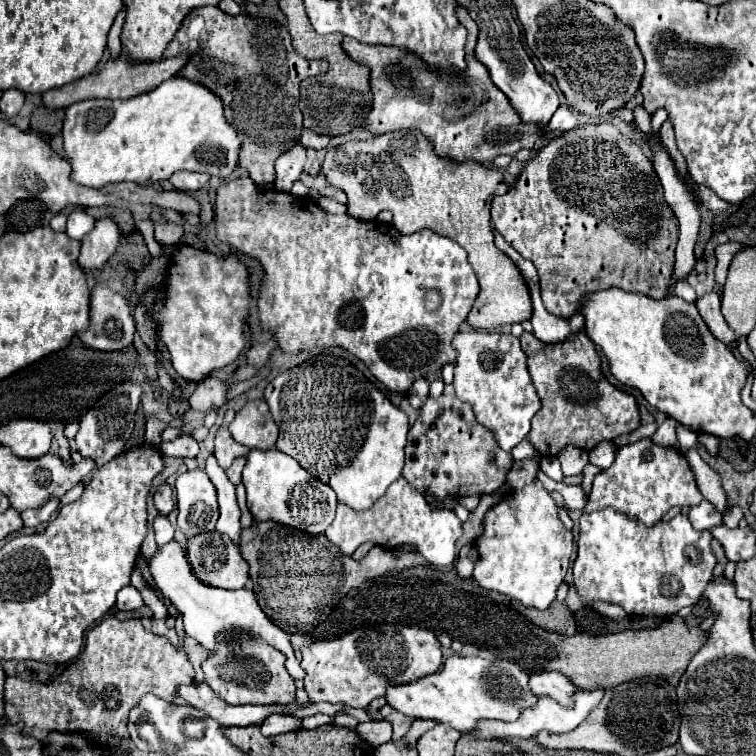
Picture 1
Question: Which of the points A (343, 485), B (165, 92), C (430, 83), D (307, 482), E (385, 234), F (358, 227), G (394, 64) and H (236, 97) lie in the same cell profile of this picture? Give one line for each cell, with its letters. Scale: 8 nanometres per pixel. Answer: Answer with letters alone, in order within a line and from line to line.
A
B
C G
D
E F
H

